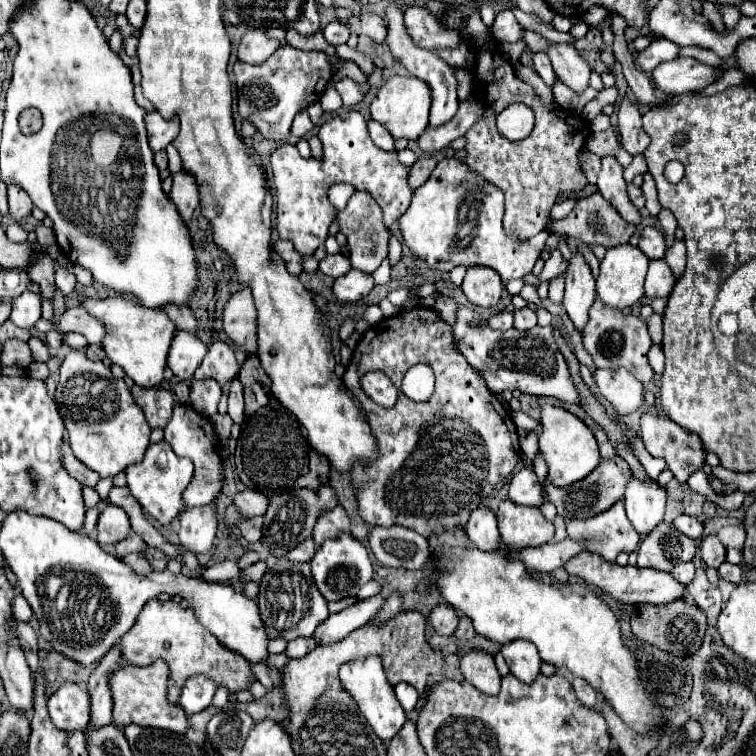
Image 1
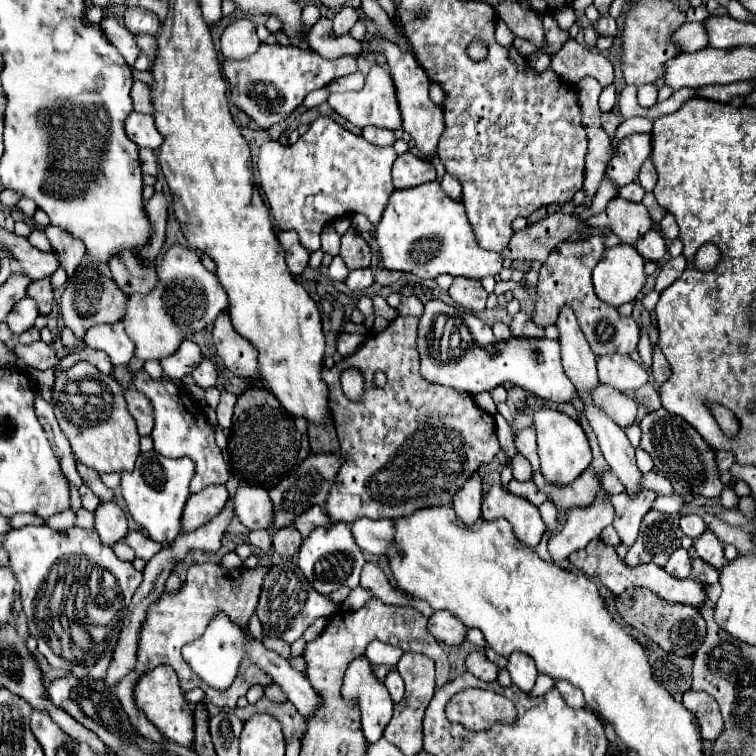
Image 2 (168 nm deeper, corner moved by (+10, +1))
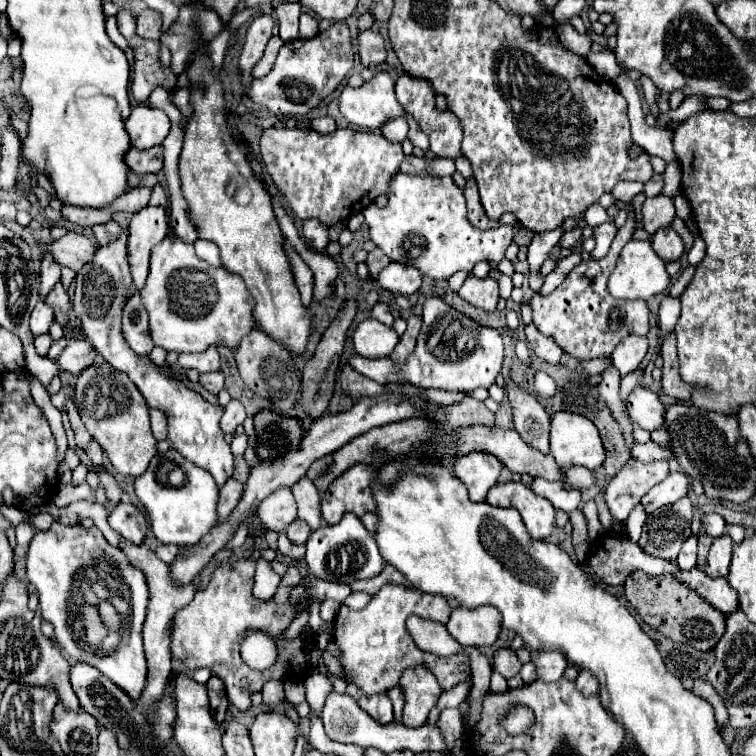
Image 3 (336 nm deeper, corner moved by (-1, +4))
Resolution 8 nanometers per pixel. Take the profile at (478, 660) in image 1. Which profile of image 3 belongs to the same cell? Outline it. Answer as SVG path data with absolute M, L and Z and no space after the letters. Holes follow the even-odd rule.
M500 648L494 652L494 660L492 660L492 668L494 672L502 674L504 678L512 678L520 672L522 668L522 662L516 658L516 652L510 650L510 648Z

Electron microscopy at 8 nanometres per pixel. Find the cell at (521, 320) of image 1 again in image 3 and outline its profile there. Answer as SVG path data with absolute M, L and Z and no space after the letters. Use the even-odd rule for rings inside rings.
M528 324L526 326L526 338L528 338L528 344L536 352L538 358L542 358L542 360L546 360L550 364L560 362L562 348L558 346L558 342L552 336L546 336L534 324Z

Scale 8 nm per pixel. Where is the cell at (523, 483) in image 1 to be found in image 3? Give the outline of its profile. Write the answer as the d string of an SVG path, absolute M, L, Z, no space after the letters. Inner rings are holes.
M534 478L530 490L550 500L556 510L564 510L568 514L580 506L580 490L570 486L568 482L550 482L544 478Z

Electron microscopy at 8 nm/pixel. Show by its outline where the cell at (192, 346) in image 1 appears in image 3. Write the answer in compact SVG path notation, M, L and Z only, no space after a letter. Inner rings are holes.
M210 346L204 352L198 352L198 354L180 354L178 364L182 368L186 368L186 370L194 368L194 370L198 370L202 374L202 372L218 370L220 368L220 356L218 356L216 348Z

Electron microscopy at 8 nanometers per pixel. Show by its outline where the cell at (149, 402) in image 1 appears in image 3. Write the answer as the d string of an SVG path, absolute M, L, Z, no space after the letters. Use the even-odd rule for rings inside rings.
M150 410L150 424L152 424L152 434L156 440L166 438L166 420L160 410Z

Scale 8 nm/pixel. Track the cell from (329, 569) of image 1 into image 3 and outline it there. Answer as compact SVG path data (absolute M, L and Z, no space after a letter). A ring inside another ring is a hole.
M344 514L344 518L334 526L322 526L320 530L312 532L306 542L306 556L304 556L310 572L326 582L350 584L352 580L372 578L382 572L384 560L378 552L374 536L364 528L358 516Z

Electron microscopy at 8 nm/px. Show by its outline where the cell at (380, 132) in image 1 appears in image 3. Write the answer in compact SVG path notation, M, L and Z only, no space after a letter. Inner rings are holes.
M396 118L396 120L390 120L388 124L384 124L380 128L382 136L388 140L388 142L402 142L406 140L408 136L408 122L404 118Z

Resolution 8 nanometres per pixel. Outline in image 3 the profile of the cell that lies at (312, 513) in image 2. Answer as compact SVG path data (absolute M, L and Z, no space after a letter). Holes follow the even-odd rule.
M306 478L298 480L292 486L292 494L298 502L298 518L308 522L312 532L316 532L322 526L322 512L320 512L320 494L314 488L314 484Z

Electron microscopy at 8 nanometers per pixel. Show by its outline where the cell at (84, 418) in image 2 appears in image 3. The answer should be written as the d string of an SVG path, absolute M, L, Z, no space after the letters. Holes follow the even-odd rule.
M98 362L88 366L80 374L76 388L82 390L76 398L80 418L90 436L102 446L112 466L124 476L136 478L144 474L150 458L156 454L156 438L150 430L148 404L136 384L124 372L112 368L108 362ZM100 370L104 370L104 376L100 374Z

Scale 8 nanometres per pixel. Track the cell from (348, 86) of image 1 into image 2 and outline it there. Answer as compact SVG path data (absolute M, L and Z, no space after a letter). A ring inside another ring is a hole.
M357 71L357 73L353 73L353 75L349 75L349 77L341 77L341 79L333 81L333 83L329 83L329 85L327 85L327 89L329 89L331 93L359 91L359 89L363 87L363 81L365 81L365 77L363 77L363 75Z

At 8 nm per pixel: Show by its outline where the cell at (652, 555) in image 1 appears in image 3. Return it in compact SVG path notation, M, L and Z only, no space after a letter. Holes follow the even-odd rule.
M682 498L652 512L652 516L646 518L638 544L646 554L674 562L680 554L682 544L692 534L690 524L692 504L688 498Z

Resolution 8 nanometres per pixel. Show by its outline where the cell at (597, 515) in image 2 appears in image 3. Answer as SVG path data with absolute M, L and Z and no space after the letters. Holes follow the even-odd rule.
M634 460L626 464L606 486L604 502L616 522L624 522L634 506L640 504L642 496L650 492L652 486L660 484L668 476L668 462L642 464Z

